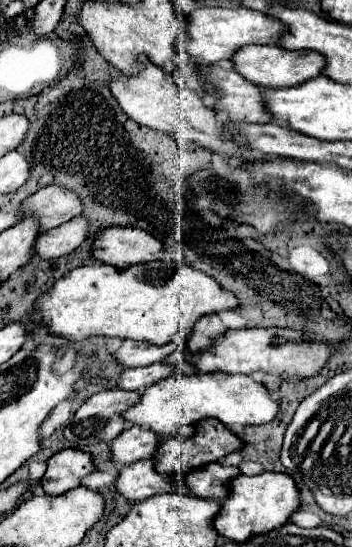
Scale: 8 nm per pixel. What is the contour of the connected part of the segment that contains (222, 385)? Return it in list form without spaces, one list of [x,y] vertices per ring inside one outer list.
[[[177,373],[173,377],[161,379],[147,387],[141,401],[133,405],[123,417],[157,435],[183,435],[191,437],[195,425],[203,419],[219,419],[225,425],[263,425],[271,423],[279,413],[279,403],[271,397],[267,387],[255,381],[251,375],[229,375],[229,373],[205,373],[205,375],[185,375]]]

